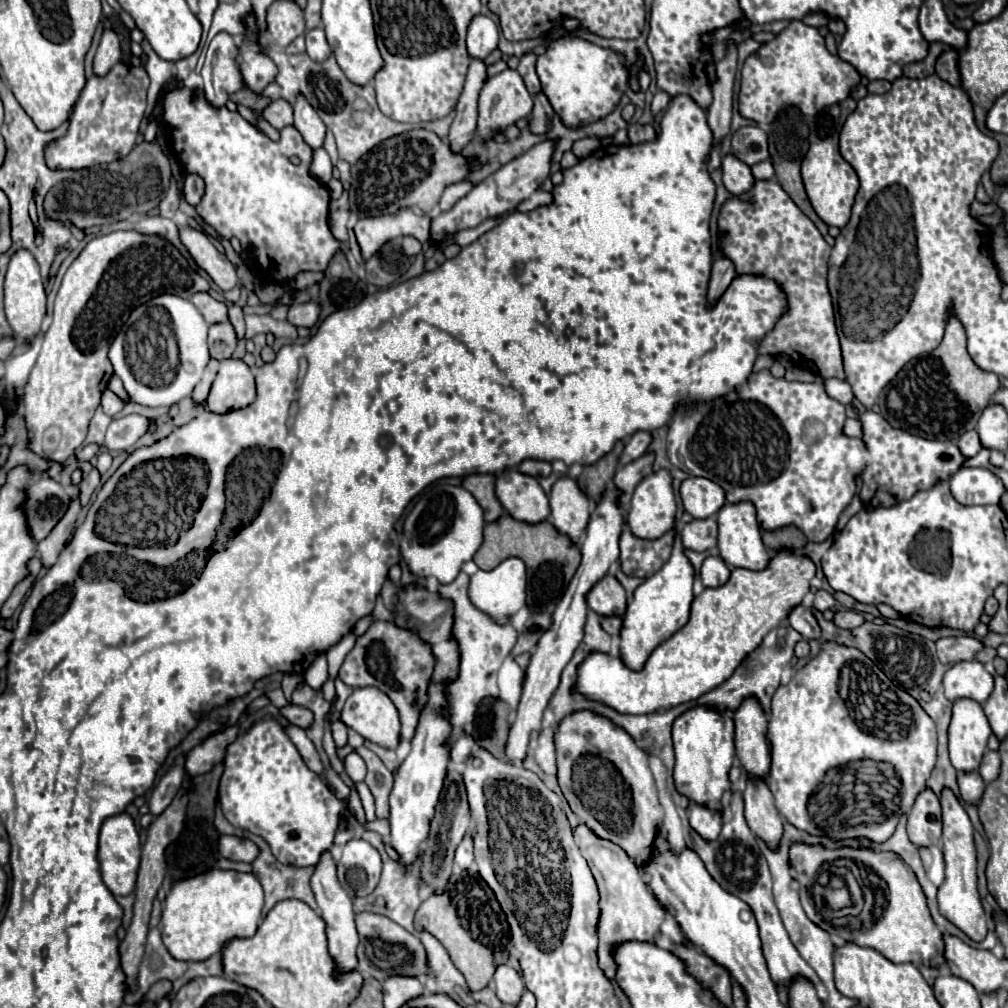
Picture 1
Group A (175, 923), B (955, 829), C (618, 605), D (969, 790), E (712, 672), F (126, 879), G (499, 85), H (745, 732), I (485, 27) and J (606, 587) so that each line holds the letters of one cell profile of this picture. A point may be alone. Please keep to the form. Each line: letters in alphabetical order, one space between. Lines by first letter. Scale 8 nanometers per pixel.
A
B
C J
D
E
F
G
H
I

